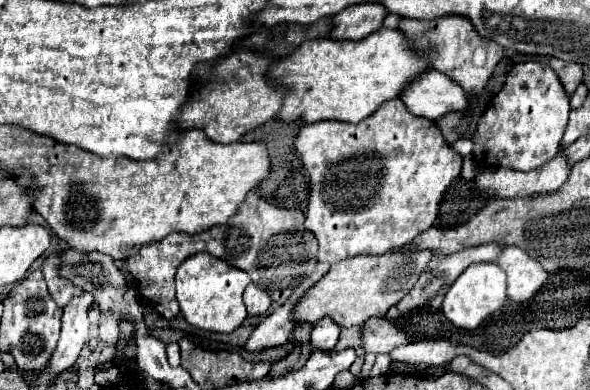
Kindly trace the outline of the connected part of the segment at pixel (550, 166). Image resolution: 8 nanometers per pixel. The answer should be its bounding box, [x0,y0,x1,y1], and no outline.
[476,153,572,199]

